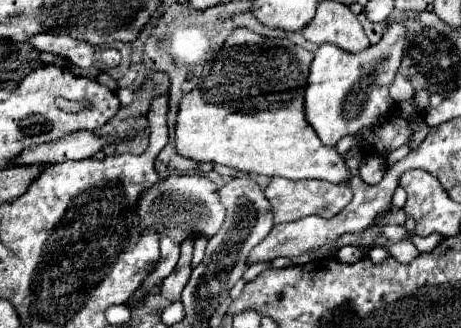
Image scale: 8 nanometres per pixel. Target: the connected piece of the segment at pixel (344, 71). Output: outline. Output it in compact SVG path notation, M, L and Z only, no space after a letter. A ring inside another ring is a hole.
M392 19L384 25L384 35L376 45L366 51L350 53L324 43L318 47L306 87L306 119L318 133L324 145L336 145L346 135L356 135L374 119L388 115L394 109L394 99L390 97L390 85L398 73L402 53L406 43L406 25Z

